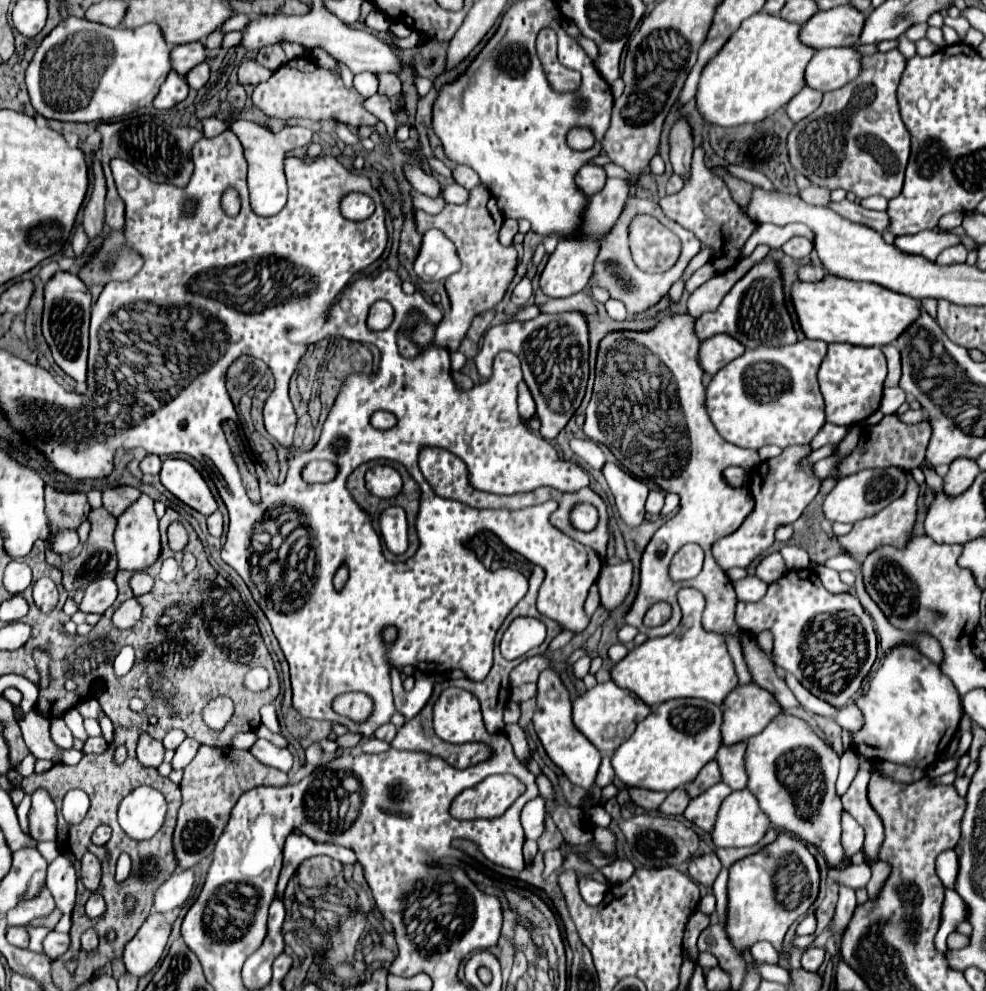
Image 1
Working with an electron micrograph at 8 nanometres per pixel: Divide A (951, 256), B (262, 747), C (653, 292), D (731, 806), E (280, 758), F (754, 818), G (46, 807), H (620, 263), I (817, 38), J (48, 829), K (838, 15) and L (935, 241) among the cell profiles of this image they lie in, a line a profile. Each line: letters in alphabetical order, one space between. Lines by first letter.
A
B E
C H
D F
G J
I K
L

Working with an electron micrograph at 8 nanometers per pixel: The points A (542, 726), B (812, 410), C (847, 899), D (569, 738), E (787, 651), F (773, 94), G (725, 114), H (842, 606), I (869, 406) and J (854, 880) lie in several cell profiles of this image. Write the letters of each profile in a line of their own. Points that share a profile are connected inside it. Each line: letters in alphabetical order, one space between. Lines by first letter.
A D
B
C
E H
F G
I
J

